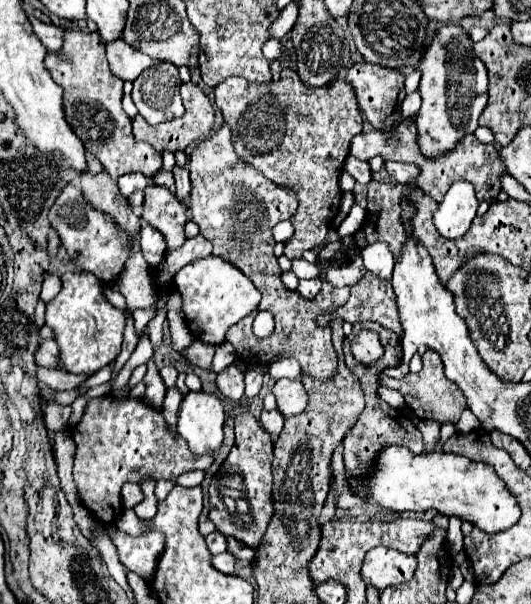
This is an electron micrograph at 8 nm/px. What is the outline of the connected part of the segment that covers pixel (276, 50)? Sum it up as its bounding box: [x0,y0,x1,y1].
[264,39,282,59]

